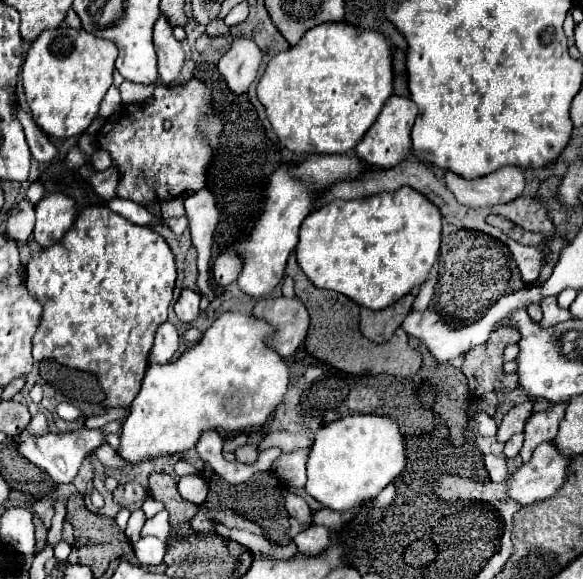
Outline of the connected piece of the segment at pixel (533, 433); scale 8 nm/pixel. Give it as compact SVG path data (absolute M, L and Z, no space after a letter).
M561 402L561 404L555 404L547 412L533 412L531 414L531 418L525 424L525 442L523 442L523 448L519 452L523 462L527 462L531 458L533 450L541 442L549 442L549 440L553 440L557 436L565 406L567 406L567 402Z

